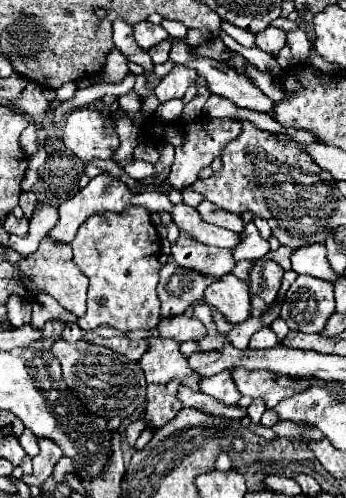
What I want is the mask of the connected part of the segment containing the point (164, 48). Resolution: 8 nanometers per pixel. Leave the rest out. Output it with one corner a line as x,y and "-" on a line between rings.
162,41
162,43
154,45
148,53
154,63
164,63
164,61
168,61
168,51
170,51
170,41

